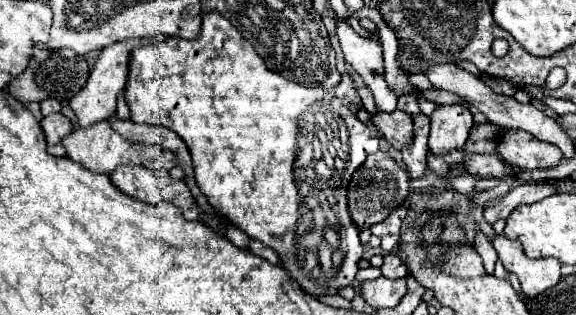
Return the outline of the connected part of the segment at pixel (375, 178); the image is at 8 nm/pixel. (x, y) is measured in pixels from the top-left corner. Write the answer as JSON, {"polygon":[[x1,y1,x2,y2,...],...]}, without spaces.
{"polygon":[[386,151,370,155,352,175,348,185,348,213,358,229,370,229,374,223,382,223,392,211,402,207,410,191,410,175,402,169]]}

